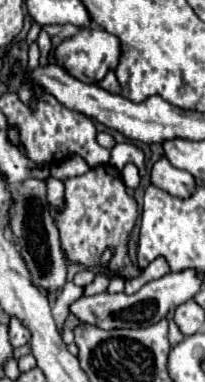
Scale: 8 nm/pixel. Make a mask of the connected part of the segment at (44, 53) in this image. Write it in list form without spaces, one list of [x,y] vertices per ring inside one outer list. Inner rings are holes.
[[[41,30],[36,42],[39,46],[40,53],[41,53],[40,66],[45,66],[48,64],[49,58],[47,57],[50,56],[50,53],[53,48],[51,43],[51,38],[44,30]]]

